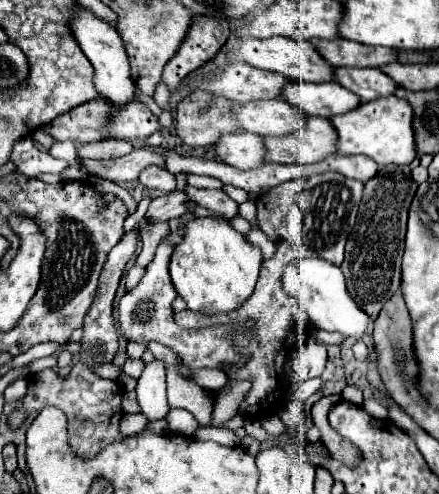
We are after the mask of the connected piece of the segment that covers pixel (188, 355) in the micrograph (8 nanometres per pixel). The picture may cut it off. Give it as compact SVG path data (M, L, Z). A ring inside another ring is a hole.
M162 241L154 261L146 267L146 273L138 287L130 293L126 293L120 299L118 305L118 321L120 331L126 335L126 339L134 339L140 343L160 341L162 345L170 347L174 353L178 353L180 361L190 369L202 369L202 367L218 367L228 363L240 363L240 355L232 347L232 339L228 337L228 327L208 327L204 331L188 333L186 329L180 329L172 319L172 301L176 297L176 289L168 275L168 259L172 257L174 243Z

